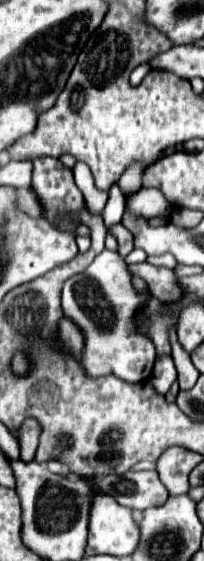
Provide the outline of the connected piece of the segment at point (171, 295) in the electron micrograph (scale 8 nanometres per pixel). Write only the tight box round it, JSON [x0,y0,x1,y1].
[128,261,182,301]

